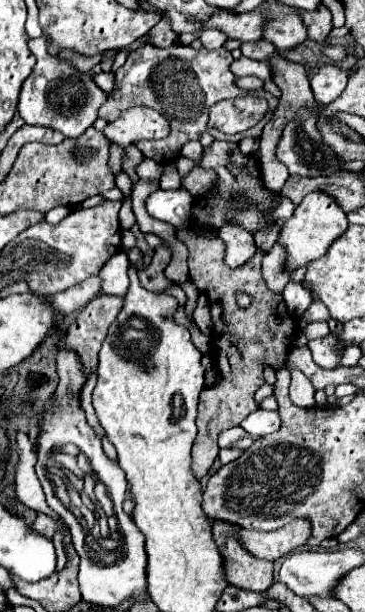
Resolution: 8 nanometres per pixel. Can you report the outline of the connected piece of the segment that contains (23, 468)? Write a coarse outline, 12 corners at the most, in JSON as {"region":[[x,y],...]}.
{"region":[[18,431],[16,495],[30,509],[54,519],[40,497],[36,457],[26,433]]}

